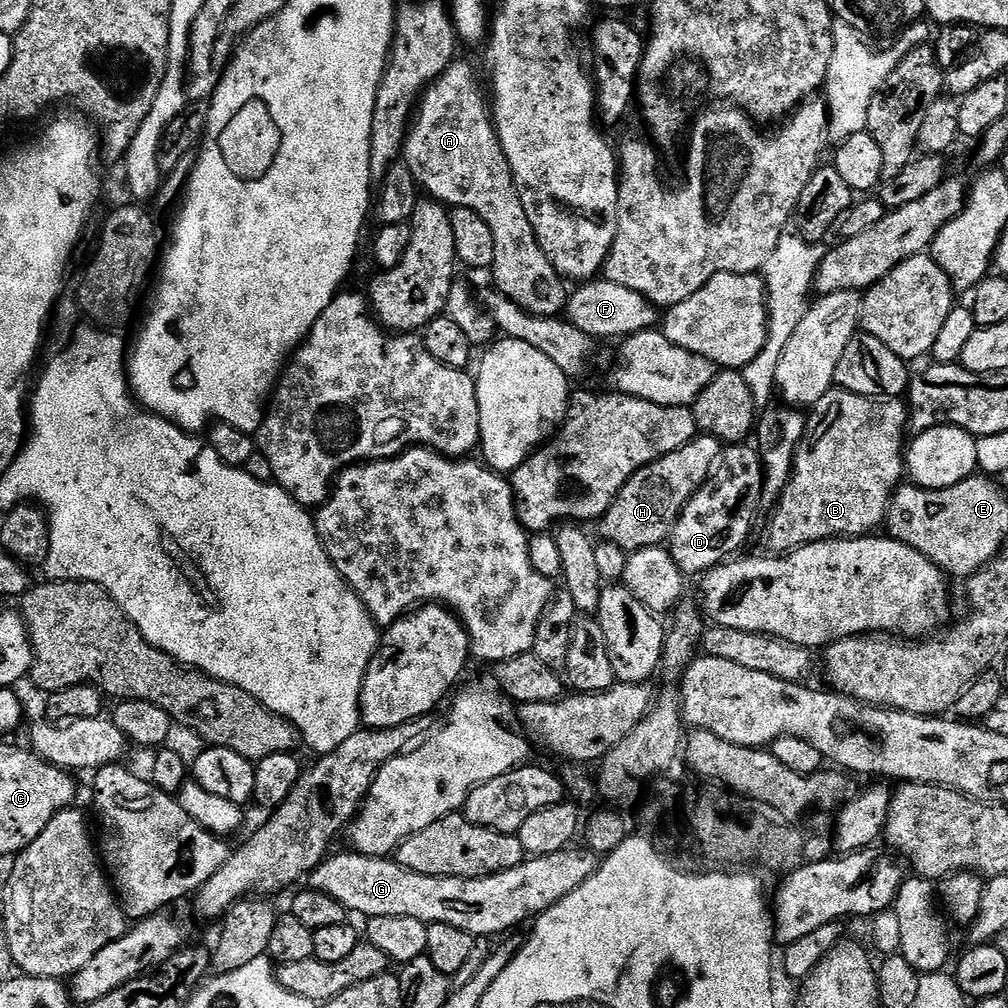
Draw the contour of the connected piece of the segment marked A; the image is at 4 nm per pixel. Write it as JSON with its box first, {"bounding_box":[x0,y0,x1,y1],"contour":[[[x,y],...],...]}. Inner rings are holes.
{"bounding_box":[402,58,565,317],"contour":[[[463,58],[453,60],[448,69],[436,77],[419,97],[414,119],[404,138],[402,163],[409,168],[415,183],[423,191],[424,188],[428,191],[425,193],[431,199],[452,208],[467,206],[474,210],[474,214],[478,214],[478,218],[482,218],[482,222],[486,222],[490,234],[494,236],[494,262],[490,275],[496,279],[495,287],[505,298],[514,301],[523,312],[531,312],[534,316],[559,317],[565,311],[565,281],[536,241],[530,218],[526,218],[526,210],[512,181],[510,162],[506,162],[506,154],[496,137],[489,101],[485,93],[484,96],[480,93],[475,70]]]}

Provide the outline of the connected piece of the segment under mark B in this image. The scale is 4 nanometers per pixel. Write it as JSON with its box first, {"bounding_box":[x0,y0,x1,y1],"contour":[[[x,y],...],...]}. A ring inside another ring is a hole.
{"bounding_box":[768,387,910,554],"contour":[[[833,387],[813,412],[790,482],[768,524],[768,544],[776,554],[819,540],[875,533],[885,523],[892,494],[906,476],[904,428],[906,432],[910,424],[910,409],[903,399],[859,396]]]}

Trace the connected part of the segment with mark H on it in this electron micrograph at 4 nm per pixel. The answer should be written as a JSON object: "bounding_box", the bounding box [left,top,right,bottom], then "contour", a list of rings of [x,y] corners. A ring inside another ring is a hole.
{"bounding_box":[598,434,722,554],"contour":[[[698,434],[686,446],[639,468],[622,486],[618,498],[598,521],[601,541],[611,541],[631,554],[644,547],[663,545],[690,498],[707,482],[722,456],[722,444],[714,436]]]}

